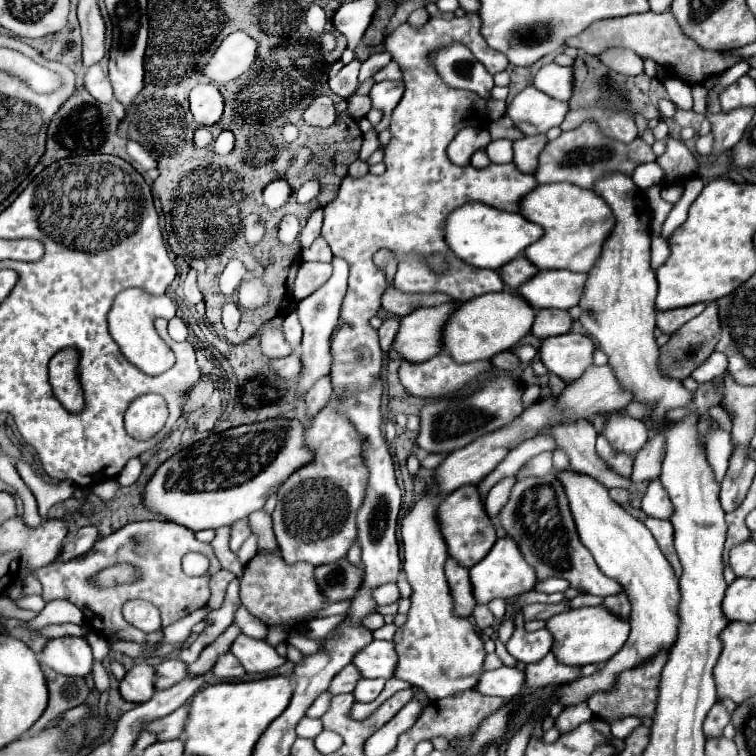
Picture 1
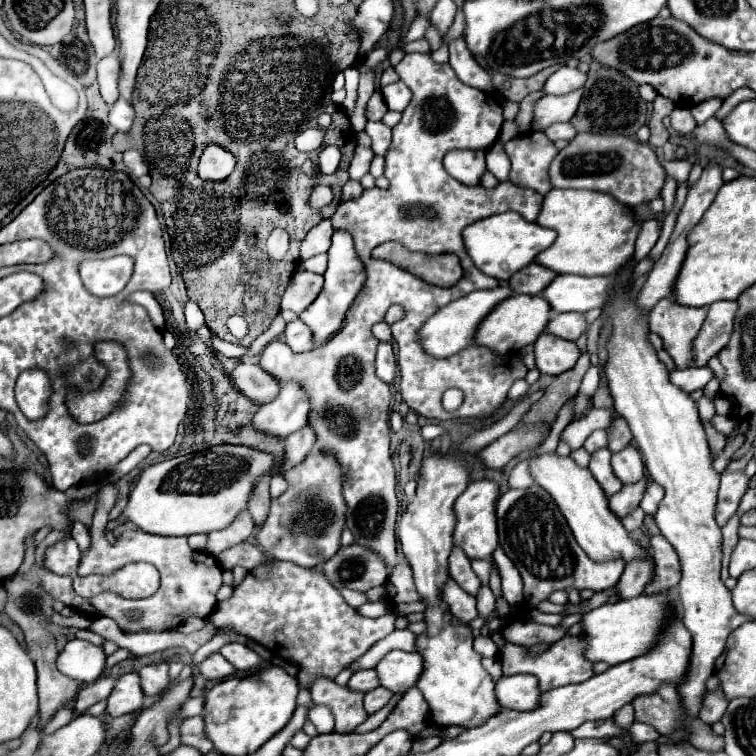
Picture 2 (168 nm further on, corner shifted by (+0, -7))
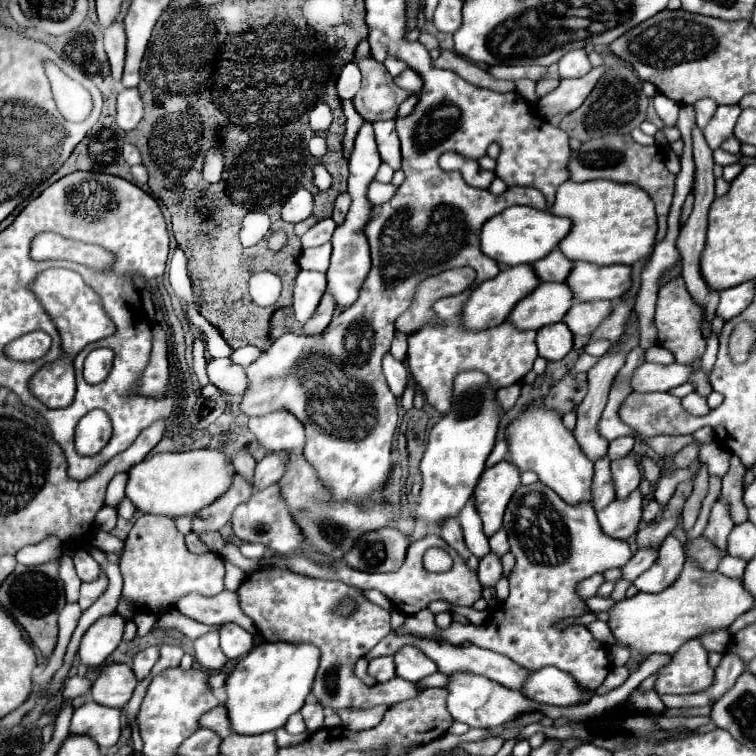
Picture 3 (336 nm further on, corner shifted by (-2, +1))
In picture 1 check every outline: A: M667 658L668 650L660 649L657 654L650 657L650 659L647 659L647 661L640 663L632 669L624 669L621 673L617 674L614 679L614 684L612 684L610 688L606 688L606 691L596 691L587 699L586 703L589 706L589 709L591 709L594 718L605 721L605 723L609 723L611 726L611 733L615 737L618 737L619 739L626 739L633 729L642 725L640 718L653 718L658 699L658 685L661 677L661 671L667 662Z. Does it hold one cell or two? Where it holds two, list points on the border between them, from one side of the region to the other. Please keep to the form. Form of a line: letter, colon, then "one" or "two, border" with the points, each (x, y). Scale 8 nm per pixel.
A: two, border (639, 718), (633, 715), (624, 716), (610, 724)

